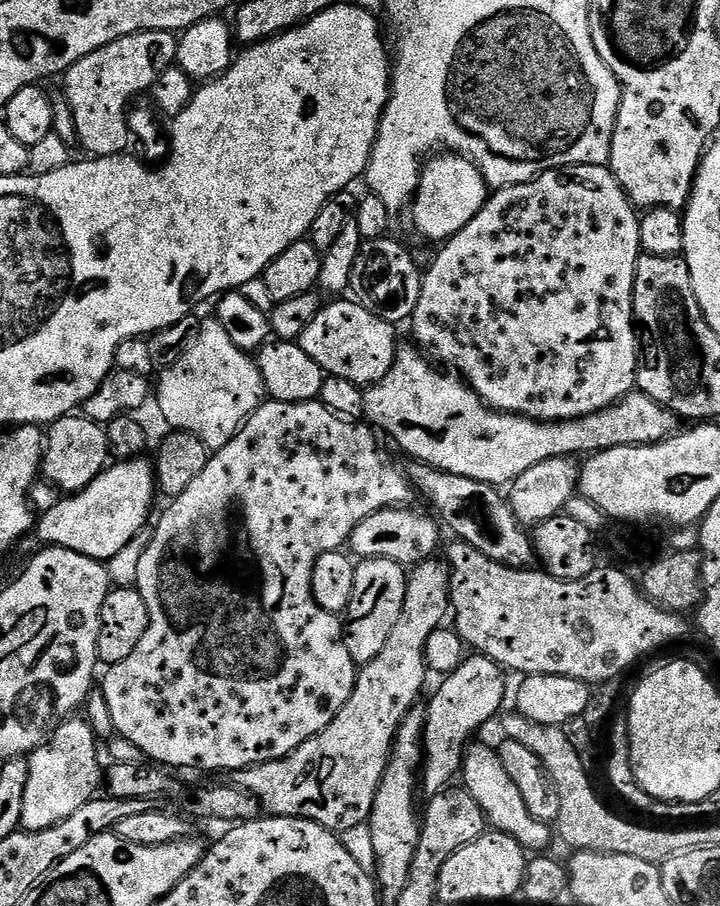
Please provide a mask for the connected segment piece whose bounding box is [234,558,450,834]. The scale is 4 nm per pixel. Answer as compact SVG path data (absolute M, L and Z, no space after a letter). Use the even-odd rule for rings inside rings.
M439 559L424 560L408 572L406 582L406 598L402 602L402 614L394 625L394 631L386 646L374 658L374 662L363 665L357 671L356 685L346 698L346 706L338 710L334 722L326 726L314 738L302 742L298 750L289 756L271 760L265 764L256 764L253 768L243 768L235 773L235 787L255 796L260 807L269 816L289 816L299 820L318 822L318 826L329 828L330 831L342 834L359 824L368 824L372 807L378 794L378 786L382 782L382 774L386 770L388 760L392 756L392 744L396 740L396 732L406 714L417 707L420 691L424 688L424 679L430 676L426 658L426 641L430 634L438 630L450 616L450 569L447 563Z

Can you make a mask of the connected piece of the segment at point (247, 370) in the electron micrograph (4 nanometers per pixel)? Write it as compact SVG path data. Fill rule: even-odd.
M215 318L201 323L194 346L159 375L160 385L157 383L154 388L154 404L156 400L161 418L169 424L167 427L194 434L209 450L226 446L266 396L264 379L255 359L230 342L230 334L222 330Z

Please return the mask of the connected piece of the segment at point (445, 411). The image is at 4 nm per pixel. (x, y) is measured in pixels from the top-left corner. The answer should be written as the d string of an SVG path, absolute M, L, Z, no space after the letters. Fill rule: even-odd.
M401 343L397 347L396 357L386 378L382 378L365 391L365 417L385 437L392 436L393 442L402 451L409 452L413 461L429 464L431 468L443 472L458 474L462 478L474 478L478 482L497 486L510 486L518 477L526 474L526 470L538 466L538 462L563 456L580 458L585 454L605 452L614 446L657 444L659 440L675 436L682 424L681 417L675 412L671 412L666 406L639 390L629 392L617 404L573 420L535 420L529 416L516 416L512 412L498 412L495 408L488 407L484 399L464 383L459 375L441 370L419 347L409 344Z

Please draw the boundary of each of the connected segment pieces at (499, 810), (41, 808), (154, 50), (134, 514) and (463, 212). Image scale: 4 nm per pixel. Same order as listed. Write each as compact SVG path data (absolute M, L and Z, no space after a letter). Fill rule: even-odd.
M469 743L464 754L463 791L469 792L474 798L474 802L478 802L478 806L482 806L487 823L495 831L505 832L506 835L514 837L526 850L547 849L544 847L551 842L552 836L554 840L553 829L549 825L538 822L538 818L534 818L534 814L530 814L530 810L526 810L526 801L522 799L518 786L514 786L510 774L506 774L506 766L502 766L499 751L493 745L491 748L488 744L476 743Z
M69 718L57 726L47 742L35 748L27 757L29 777L22 798L19 827L25 832L46 830L86 806L97 795L96 787L102 784L102 764L96 757L98 738L87 719Z
M135 32L94 50L94 54L86 54L86 58L74 62L74 66L70 66L67 72L63 73L62 91L70 102L70 110L74 110L76 137L79 147L82 146L88 151L85 153L93 157L119 156L127 149L124 147L130 143L127 116L133 103L131 100L139 92L147 93L156 83L157 76L173 67L176 59L176 42L177 37L170 32Z
M137 458L135 460L121 460L113 463L90 482L81 492L65 495L54 506L54 510L46 510L35 521L34 536L37 536L44 546L55 546L57 548L69 548L78 554L86 554L86 558L94 558L106 562L146 527L149 527L148 515L152 512L152 499L157 499L158 489L156 486L156 469L153 461L148 458Z
M455 154L433 155L423 165L420 186L410 205L412 224L426 239L447 242L450 237L461 232L472 221L474 214L478 214L478 210L482 210L489 195L488 183L482 178L482 174L472 161Z

